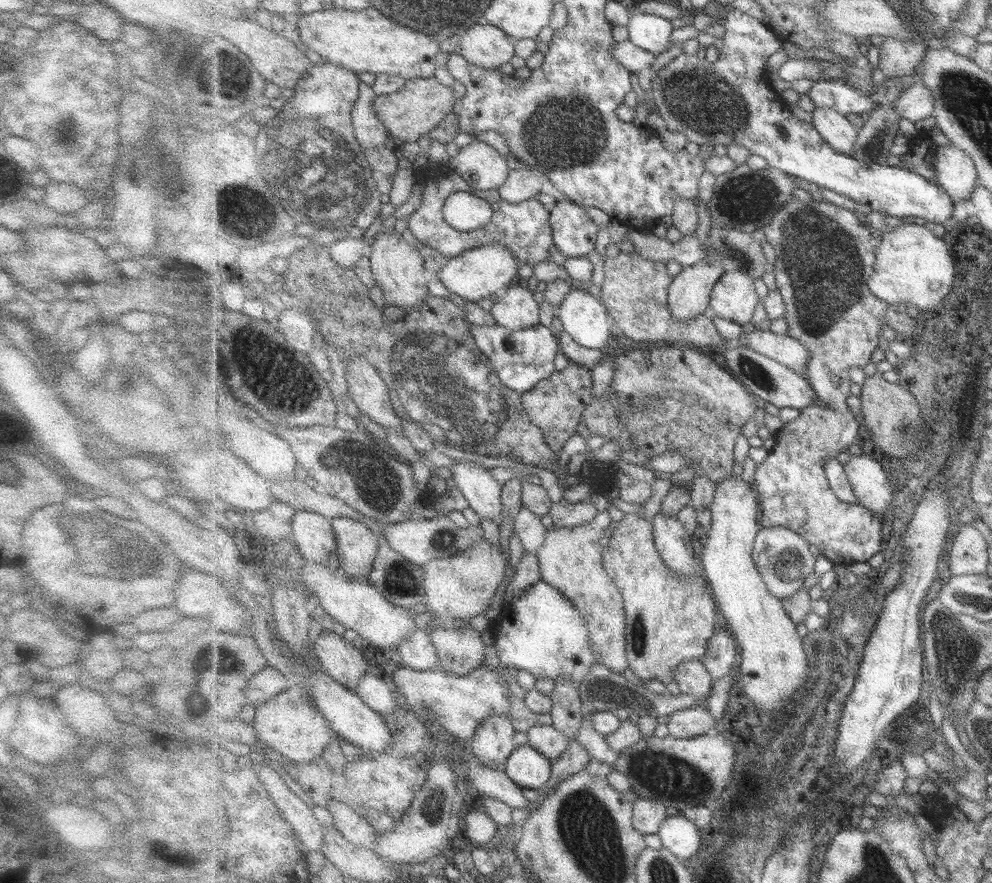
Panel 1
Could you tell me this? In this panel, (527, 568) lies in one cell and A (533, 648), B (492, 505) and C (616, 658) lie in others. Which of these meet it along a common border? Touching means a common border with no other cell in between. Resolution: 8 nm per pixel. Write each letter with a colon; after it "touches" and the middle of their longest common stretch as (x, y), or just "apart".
A: touches (526, 589)
B: apart
C: touches (539, 565)

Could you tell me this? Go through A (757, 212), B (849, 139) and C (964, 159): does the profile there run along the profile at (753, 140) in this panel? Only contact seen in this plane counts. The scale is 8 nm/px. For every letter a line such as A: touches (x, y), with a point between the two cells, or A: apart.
A: touches (780, 170)
B: touches (827, 141)
C: touches (948, 193)

